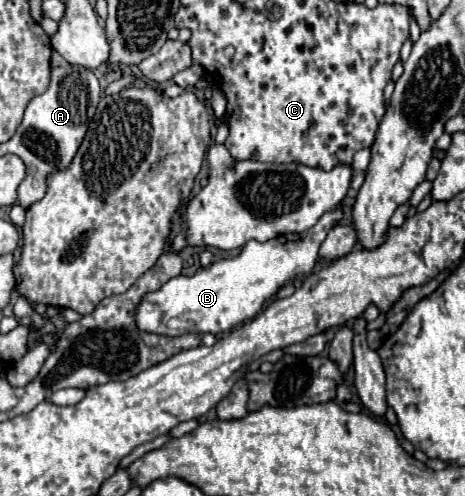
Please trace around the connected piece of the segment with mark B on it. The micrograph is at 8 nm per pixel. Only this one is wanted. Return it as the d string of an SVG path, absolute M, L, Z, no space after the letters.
M342 209L328 211L320 221L294 237L276 237L272 241L248 241L240 255L232 259L220 259L208 267L196 269L194 275L176 275L160 289L142 297L136 307L134 321L144 333L156 333L166 337L178 337L188 333L226 333L244 321L250 321L264 309L264 305L284 287L288 281L306 277L314 271L318 249L326 239L332 225L342 219Z

